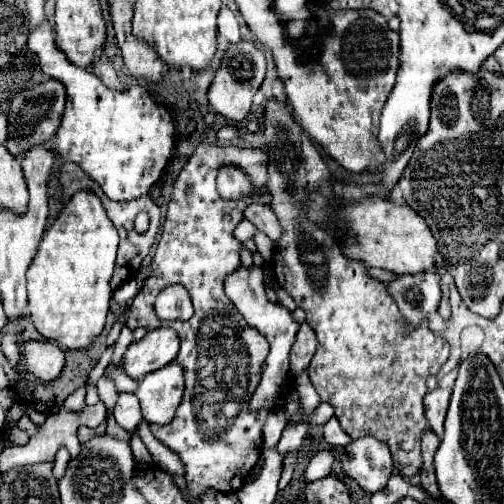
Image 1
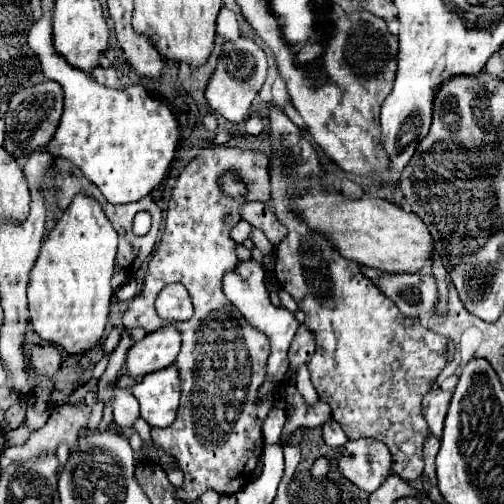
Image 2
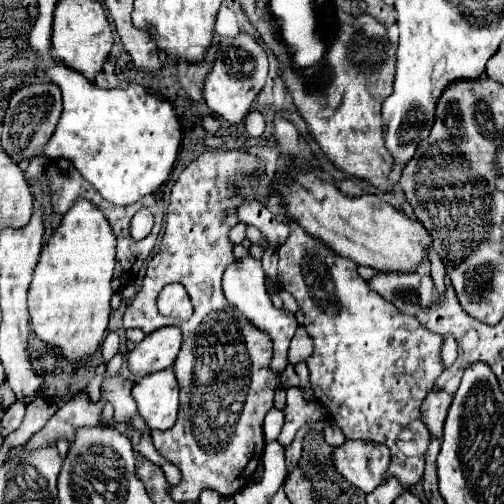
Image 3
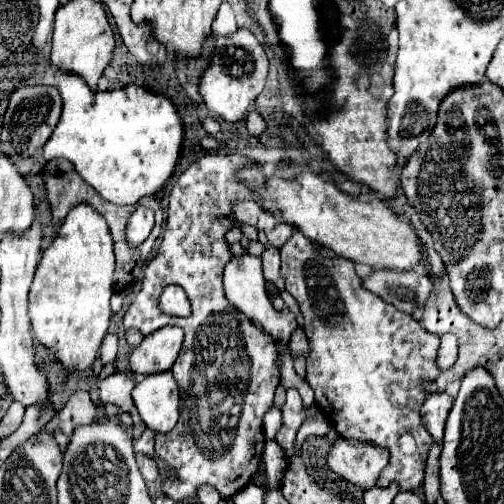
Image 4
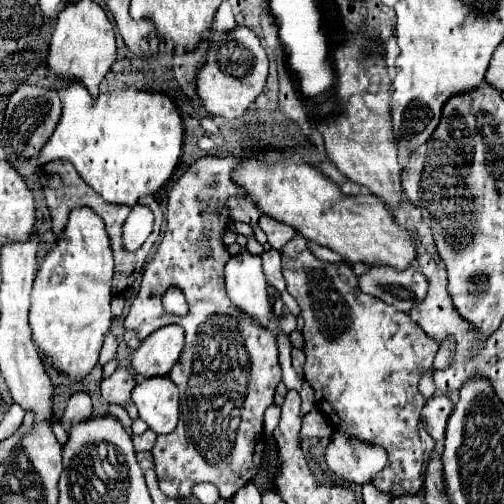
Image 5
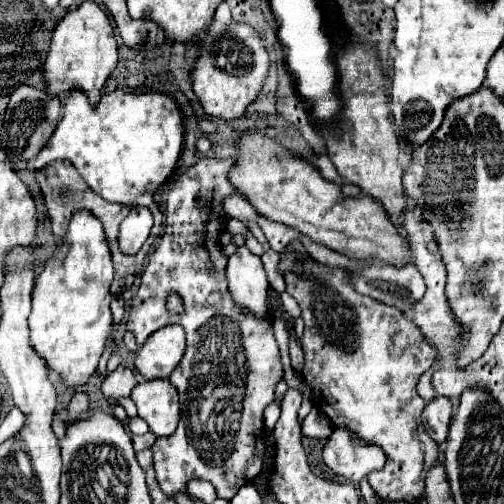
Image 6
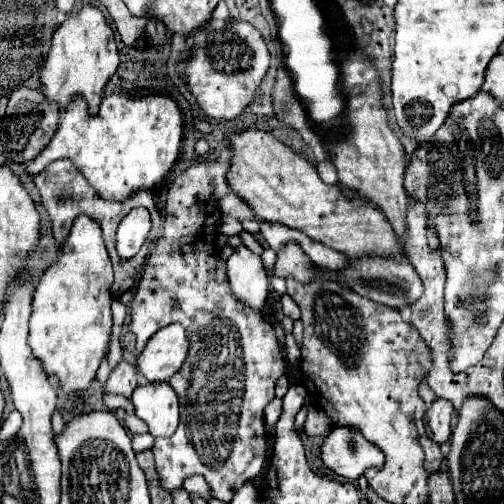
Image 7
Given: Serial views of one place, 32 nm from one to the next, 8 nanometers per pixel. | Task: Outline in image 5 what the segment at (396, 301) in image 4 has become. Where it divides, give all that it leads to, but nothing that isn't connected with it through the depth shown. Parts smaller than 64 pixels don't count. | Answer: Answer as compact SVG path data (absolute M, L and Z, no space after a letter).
M380 266L360 276L360 288L402 312L410 312L424 302L428 294L428 280L416 268L398 272L394 268Z

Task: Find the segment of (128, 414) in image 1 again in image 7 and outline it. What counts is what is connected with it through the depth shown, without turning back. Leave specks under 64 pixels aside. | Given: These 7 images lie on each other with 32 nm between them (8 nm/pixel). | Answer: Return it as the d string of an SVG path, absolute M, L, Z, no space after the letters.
M120 362L114 370L112 370L112 374L110 374L110 378L106 380L106 392L108 394L122 394L122 396L126 396L126 398L130 398L130 394L132 394L132 390L138 386L138 378L136 378L136 368L132 366L132 364L128 364L128 362Z

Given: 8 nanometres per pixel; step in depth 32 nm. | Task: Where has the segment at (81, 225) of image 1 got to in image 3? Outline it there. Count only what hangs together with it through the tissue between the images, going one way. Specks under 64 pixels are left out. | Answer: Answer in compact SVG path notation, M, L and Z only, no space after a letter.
M78 198L64 214L60 226L42 246L40 260L28 288L28 308L32 332L70 360L86 362L104 340L110 316L112 272L116 236L102 210L86 198Z

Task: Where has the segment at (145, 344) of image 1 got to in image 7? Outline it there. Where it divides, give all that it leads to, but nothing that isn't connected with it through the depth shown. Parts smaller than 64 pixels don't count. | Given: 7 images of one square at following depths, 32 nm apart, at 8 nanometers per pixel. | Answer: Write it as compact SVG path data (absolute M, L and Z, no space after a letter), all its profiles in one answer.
M170 324L158 330L136 358L136 368L148 382L166 382L180 368L188 354L186 330L180 324Z

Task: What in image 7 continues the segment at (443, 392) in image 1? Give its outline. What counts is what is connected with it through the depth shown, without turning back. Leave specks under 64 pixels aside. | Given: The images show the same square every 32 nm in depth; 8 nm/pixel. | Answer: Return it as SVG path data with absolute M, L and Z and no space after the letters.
M438 398L428 406L428 410L424 414L424 426L426 426L430 440L434 440L438 444L448 442L450 430L452 430L452 412L454 412L452 402L448 402L444 398Z

